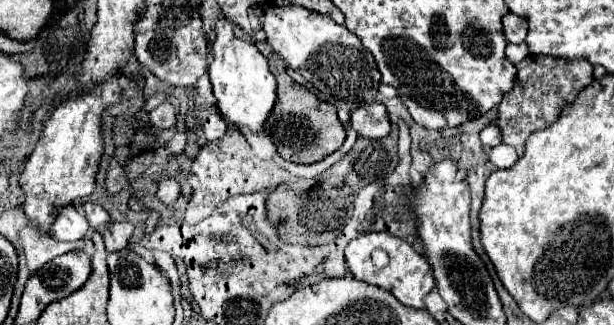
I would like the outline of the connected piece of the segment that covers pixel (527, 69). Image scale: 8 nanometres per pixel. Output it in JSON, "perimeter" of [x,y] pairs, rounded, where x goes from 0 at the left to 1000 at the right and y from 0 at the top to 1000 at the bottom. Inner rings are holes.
{"perimeter":[[[858,169],[842,200],[842,249],[829,286],[816,305],[809,323],[809,391],[816,397],[816,434],[822,446],[836,446],[842,471],[852,471],[855,428],[862,409],[888,397],[897,385],[914,335],[927,323],[940,286],[956,268],[966,249],[966,200],[953,182],[907,182],[907,175],[888,175],[888,169]]]}

